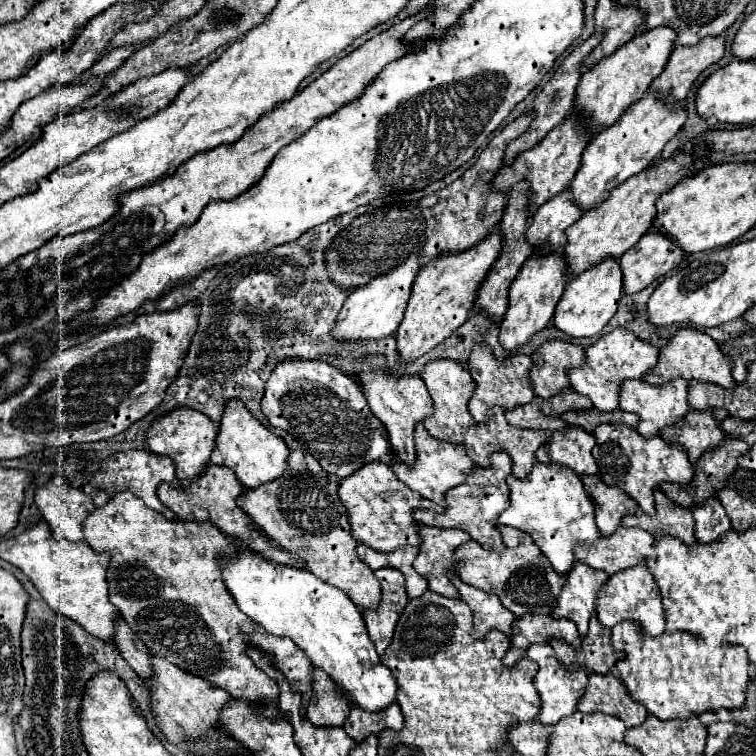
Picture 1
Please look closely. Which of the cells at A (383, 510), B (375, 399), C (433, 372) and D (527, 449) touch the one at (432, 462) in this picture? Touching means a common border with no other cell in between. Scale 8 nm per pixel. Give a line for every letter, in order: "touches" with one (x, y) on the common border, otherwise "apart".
A: touches (414, 490)
B: touches (415, 449)
C: touches (439, 438)
D: touches (469, 456)

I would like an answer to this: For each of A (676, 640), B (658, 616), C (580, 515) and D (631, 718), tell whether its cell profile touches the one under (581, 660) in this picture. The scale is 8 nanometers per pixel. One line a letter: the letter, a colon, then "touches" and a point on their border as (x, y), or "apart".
A: touches (615, 650)
B: touches (600, 623)
C: apart
D: touches (601, 673)

